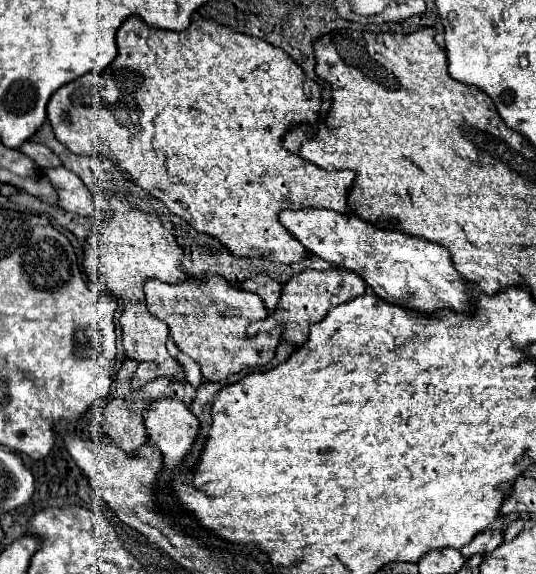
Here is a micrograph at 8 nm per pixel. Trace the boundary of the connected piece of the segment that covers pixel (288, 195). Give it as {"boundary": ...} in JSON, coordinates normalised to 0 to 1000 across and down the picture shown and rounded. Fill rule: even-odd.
{"boundary":[[[239,30],[228,47],[216,57],[216,82],[220,96],[216,103],[187,127],[168,127],[157,131],[116,155],[108,155],[93,179],[90,179],[90,211],[104,232],[104,242],[119,249],[131,263],[149,267],[149,270],[175,270],[190,267],[205,274],[213,284],[231,294],[243,312],[272,329],[284,343],[302,350],[317,371],[340,378],[354,395],[362,395],[369,406],[384,406],[399,416],[407,416],[433,444],[440,448],[474,448],[474,451],[504,451],[519,458],[556,458],[582,441],[556,423],[545,406],[534,402],[534,395],[519,385],[519,375],[526,364],[571,364],[571,361],[601,361],[601,364],[619,364],[627,371],[657,371],[649,361],[649,333],[660,322],[660,298],[604,298],[575,280],[563,280],[563,274],[541,267],[526,253],[526,239],[552,218],[586,218],[593,211],[593,193],[601,179],[601,159],[597,148],[586,138],[575,138],[560,113],[552,113],[526,85],[507,82],[493,68],[455,61],[455,57],[437,57],[418,44],[399,40],[396,33],[373,33],[358,37],[347,54],[306,54],[306,51],[287,51],[276,47],[261,30]]]}

